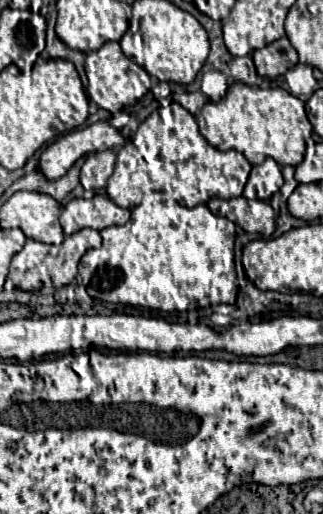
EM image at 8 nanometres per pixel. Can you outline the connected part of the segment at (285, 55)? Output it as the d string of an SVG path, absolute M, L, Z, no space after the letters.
M286 37L266 45L264 49L254 51L252 55L256 71L260 77L278 77L284 75L290 67L298 63L298 53Z

